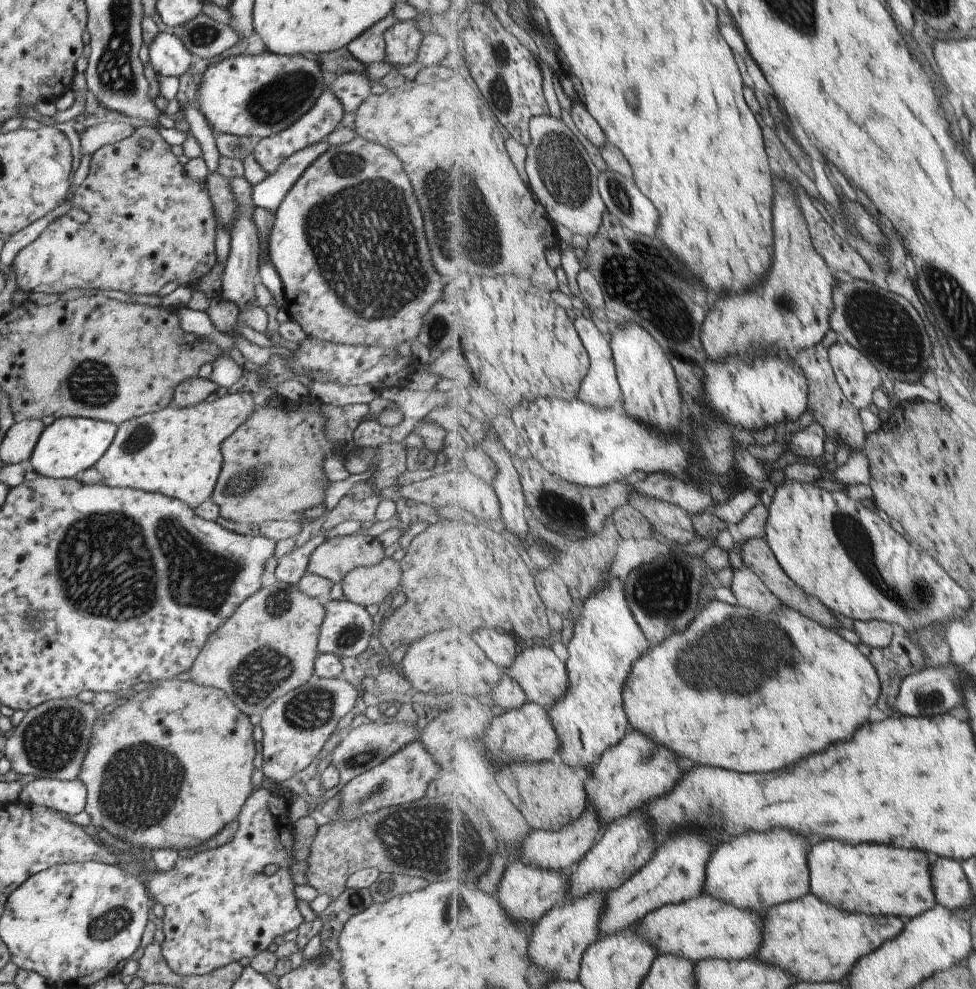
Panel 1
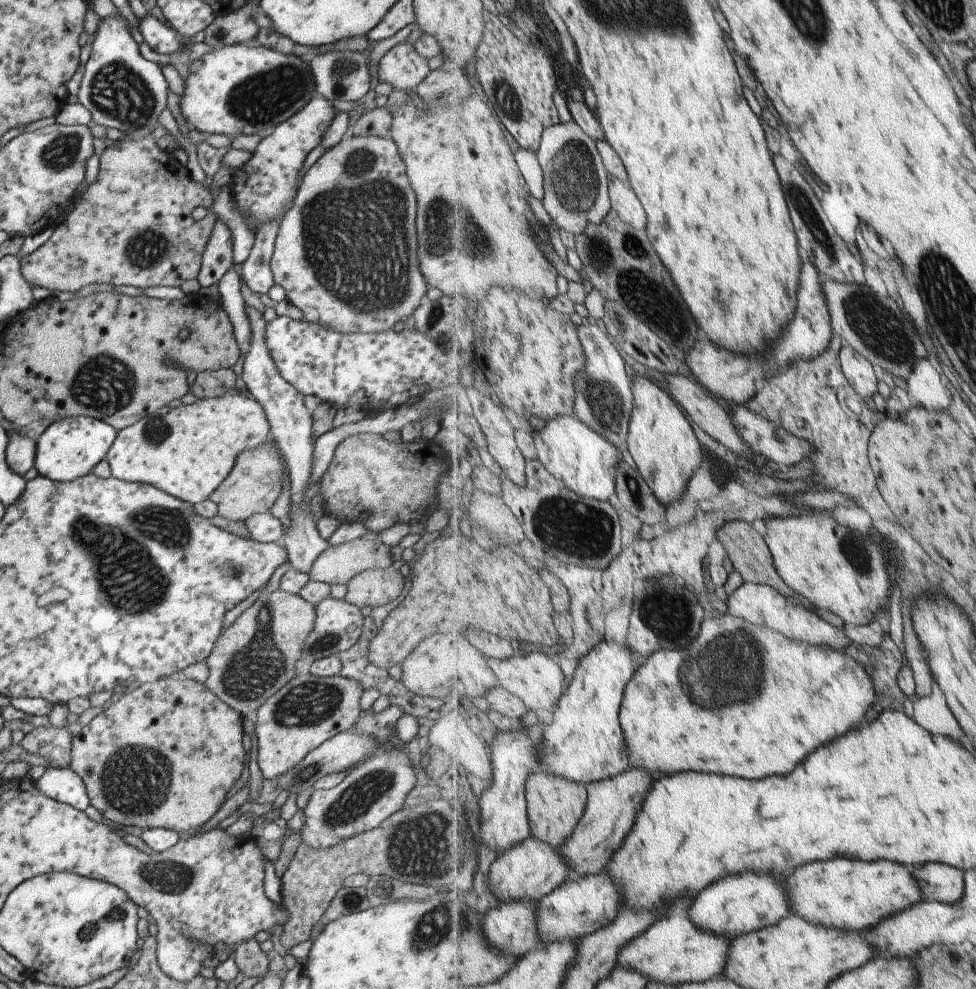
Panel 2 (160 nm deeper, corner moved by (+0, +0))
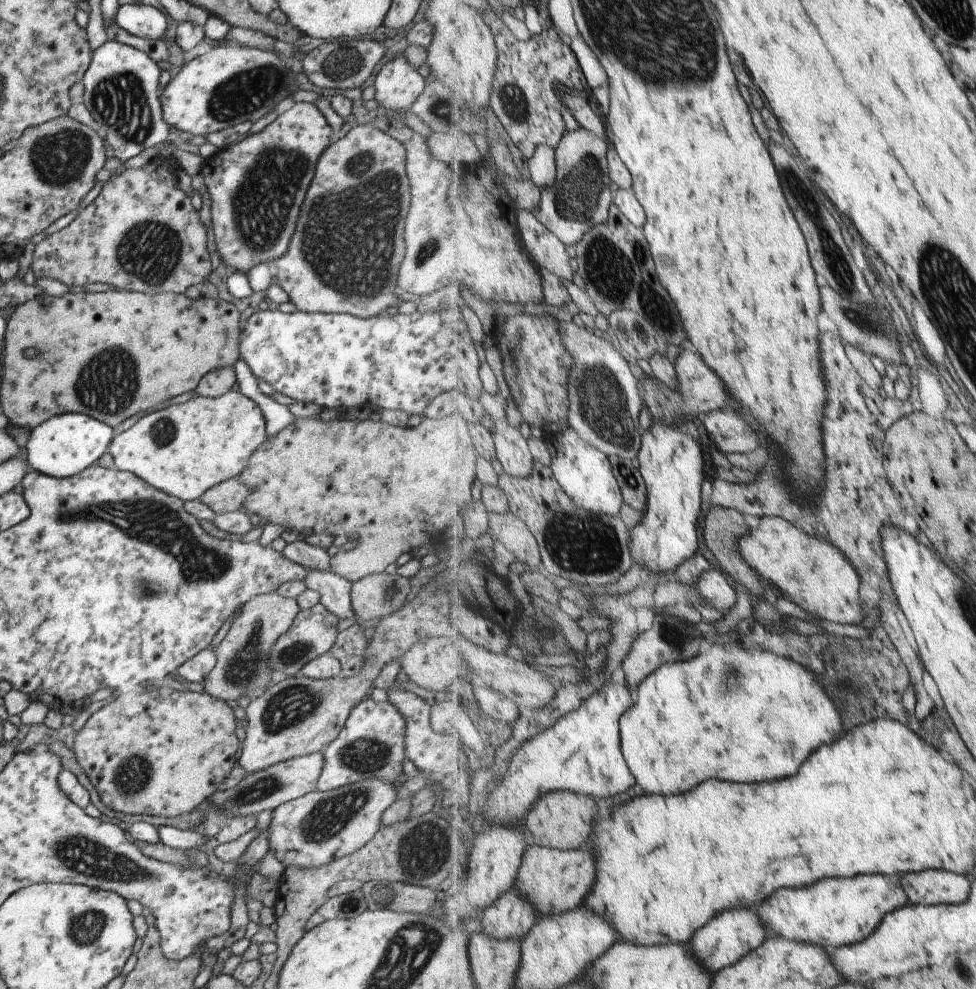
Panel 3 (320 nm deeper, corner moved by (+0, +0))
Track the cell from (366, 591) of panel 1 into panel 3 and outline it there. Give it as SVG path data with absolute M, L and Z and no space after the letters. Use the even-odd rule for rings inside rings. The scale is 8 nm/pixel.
M370 572L350 588L350 608L359 624L401 609L409 594L409 579L396 574Z

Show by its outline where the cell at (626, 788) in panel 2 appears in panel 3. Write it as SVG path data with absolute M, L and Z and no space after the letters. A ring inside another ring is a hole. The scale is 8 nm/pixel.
M591 844L585 845L580 850L558 850L547 846L531 845L527 848L523 858L517 886L523 892L523 898L527 898L539 917L547 914L565 914L569 910L575 910L585 894L593 888L595 882L595 862L593 862L593 848Z

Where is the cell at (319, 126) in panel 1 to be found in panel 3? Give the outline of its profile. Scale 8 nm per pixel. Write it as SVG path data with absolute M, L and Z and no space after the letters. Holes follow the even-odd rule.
M295 102L289 110L279 114L257 134L246 134L235 144L219 149L217 154L203 160L199 170L203 176L203 186L209 194L209 214L213 228L215 252L223 266L235 272L249 272L259 262L270 262L279 258L287 248L293 234L299 208L313 177L317 158L329 146L331 128L327 120L314 104Z

